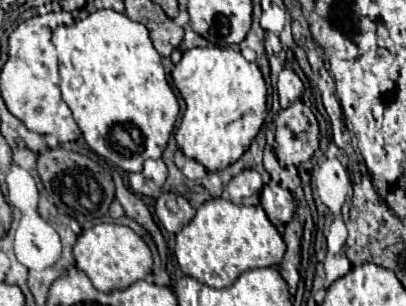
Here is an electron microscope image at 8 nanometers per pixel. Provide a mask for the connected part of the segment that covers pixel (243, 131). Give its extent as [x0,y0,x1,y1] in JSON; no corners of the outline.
[172,48,266,172]

